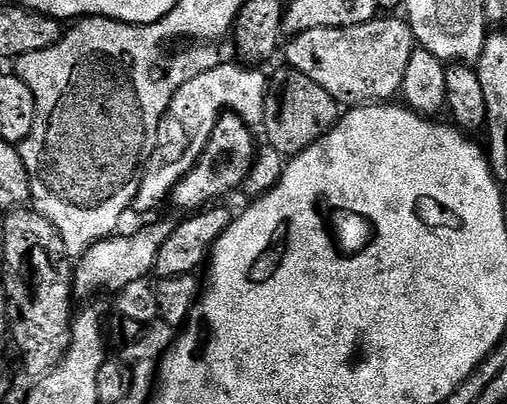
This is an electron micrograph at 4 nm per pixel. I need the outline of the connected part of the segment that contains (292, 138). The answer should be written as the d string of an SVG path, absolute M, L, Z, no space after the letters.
M291 68L283 69L271 75L262 130L268 133L267 145L278 148L282 155L295 156L335 128L342 117L342 106L326 88L314 84L310 76Z

